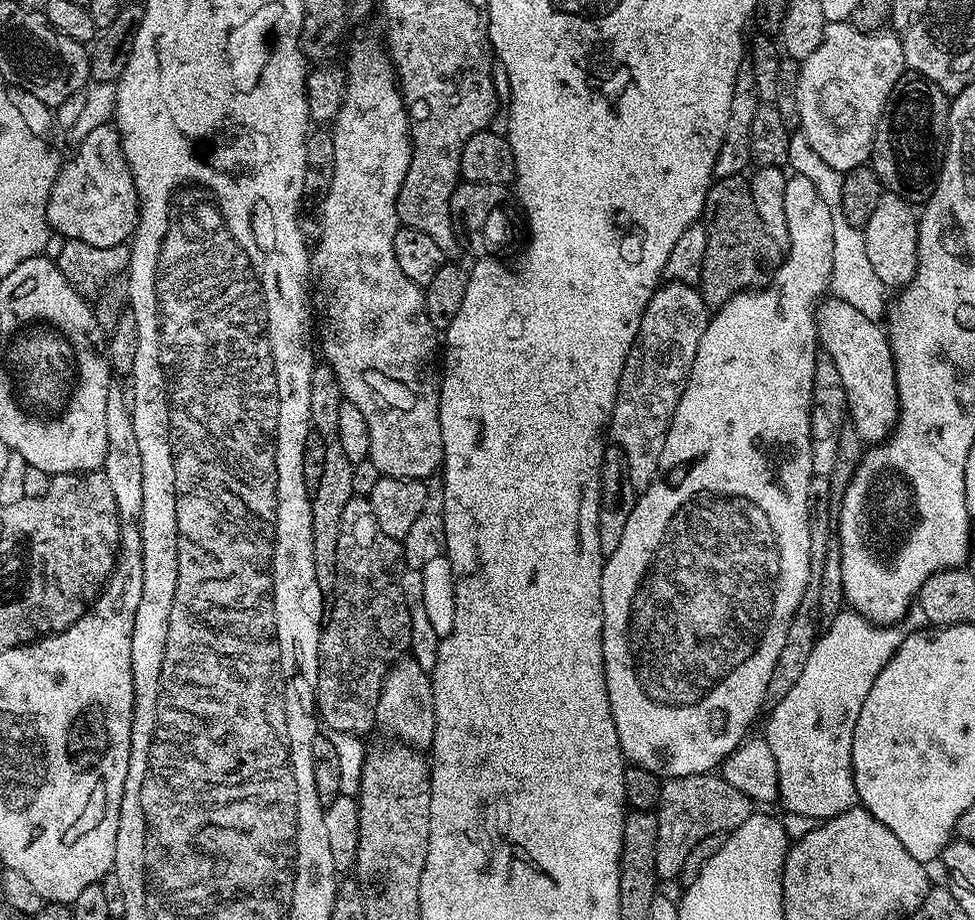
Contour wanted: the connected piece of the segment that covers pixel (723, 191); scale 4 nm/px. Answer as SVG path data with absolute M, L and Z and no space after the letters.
M743 175L722 176L713 183L706 194L702 223L706 230L706 258L702 258L698 291L709 309L715 310L739 292L759 289L773 271L772 256L779 257L782 248L762 227L762 218L754 210L752 185Z

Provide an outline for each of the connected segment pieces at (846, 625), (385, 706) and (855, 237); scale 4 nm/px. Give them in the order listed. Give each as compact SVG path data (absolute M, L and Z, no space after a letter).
M914 602L899 624L895 625L875 625L851 610L842 610L829 621L823 634L817 637L801 677L794 682L785 698L771 707L772 712L764 730L765 740L778 766L778 798L788 811L820 822L837 816L857 803L852 766L853 738L866 695L870 694L875 678L878 678L886 662L897 652L905 638L929 626L929 618L923 613L919 602Z
M401 658L384 675L376 707L376 724L396 734L395 739L409 748L428 750L434 738L434 694L429 672L411 658Z
M796 134L788 141L788 164L795 175L802 178L810 178L826 206L830 206L830 222L834 222L834 266L832 267L832 283L830 292L833 297L848 305L854 306L854 310L864 314L866 318L879 321L886 312L886 289L882 278L878 278L878 273L874 271L870 263L870 257L866 255L866 242L861 229L850 226L846 222L846 214L842 214L842 182L843 175L826 166L818 154L806 142L802 134Z

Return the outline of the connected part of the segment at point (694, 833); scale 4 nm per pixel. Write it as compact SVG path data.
M719 774L674 776L665 779L660 788L660 802L654 811L658 818L656 874L661 881L675 881L679 877L690 850L694 850L702 838L719 832L733 832L754 810L754 801L742 794L742 790L734 790L734 786Z

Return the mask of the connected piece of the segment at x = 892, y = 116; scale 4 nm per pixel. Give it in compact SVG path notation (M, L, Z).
M915 74L901 79L890 94L886 106L880 115L880 121L874 134L870 167L875 170L881 185L887 191L902 197L913 206L923 205L931 198L940 181L940 168L944 164L944 152L948 149L948 109L949 93L943 92L934 82Z

